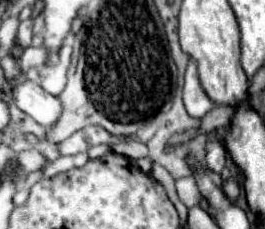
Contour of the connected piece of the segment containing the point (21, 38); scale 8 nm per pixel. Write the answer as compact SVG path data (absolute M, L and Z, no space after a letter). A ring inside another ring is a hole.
M26 19L26 21L20 21L20 27L18 27L18 47L26 49L30 47L30 43L32 43L32 19Z

